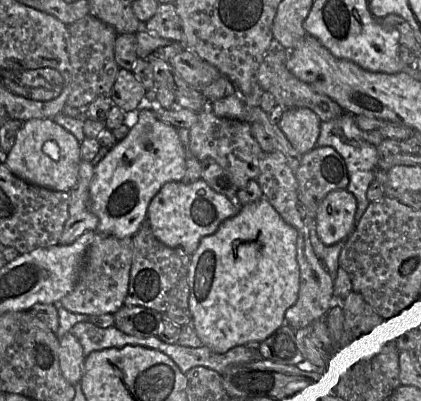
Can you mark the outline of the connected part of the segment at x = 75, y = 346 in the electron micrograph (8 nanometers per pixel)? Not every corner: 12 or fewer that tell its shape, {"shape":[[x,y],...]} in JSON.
{"shape":[[71,332],[59,342],[60,370],[75,385],[84,373],[83,348]]}

